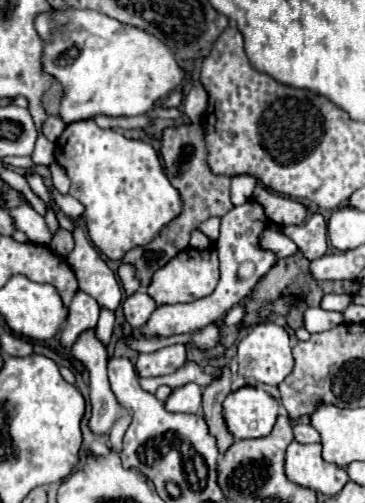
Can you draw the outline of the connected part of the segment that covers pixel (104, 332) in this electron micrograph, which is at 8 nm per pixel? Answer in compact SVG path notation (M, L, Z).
M102 310L102 312L100 312L100 320L98 320L98 326L96 326L94 336L104 344L104 348L110 346L112 328L114 328L114 314L112 314L110 310Z

